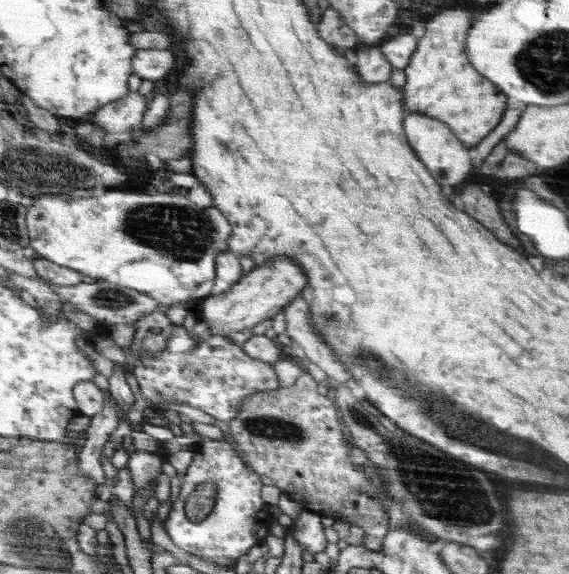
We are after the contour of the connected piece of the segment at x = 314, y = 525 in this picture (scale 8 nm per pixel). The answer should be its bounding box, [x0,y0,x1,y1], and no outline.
[285,510,327,555]

